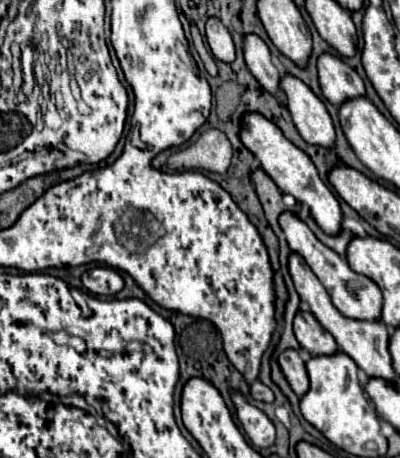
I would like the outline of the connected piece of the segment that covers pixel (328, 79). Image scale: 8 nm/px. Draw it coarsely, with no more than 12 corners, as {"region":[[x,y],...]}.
{"region":[[338,56],[318,58],[324,98],[334,106],[366,96],[362,78]]}

